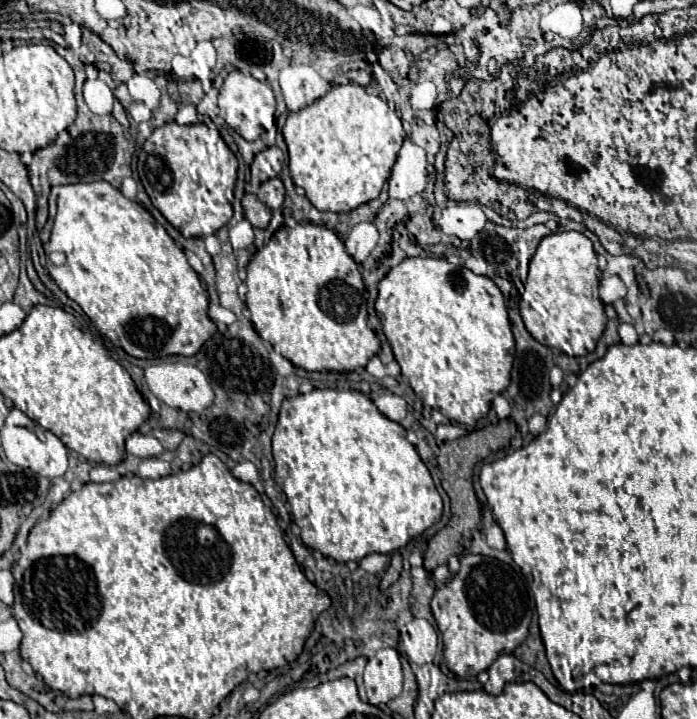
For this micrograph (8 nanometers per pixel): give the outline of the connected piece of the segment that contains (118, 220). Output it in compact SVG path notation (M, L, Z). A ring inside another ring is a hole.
M103 180L91 184L55 186L53 194L57 196L57 216L45 248L65 256L65 262L59 266L51 262L47 264L47 270L57 286L83 308L105 338L135 358L197 354L217 326L207 316L209 298L201 286L199 274L191 268L183 250L165 232L165 228L143 206L125 198L117 188Z

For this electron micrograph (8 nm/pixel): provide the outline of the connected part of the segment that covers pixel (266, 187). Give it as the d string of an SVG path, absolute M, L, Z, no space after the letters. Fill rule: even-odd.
M271 178L261 185L257 197L271 210L277 210L277 208L281 208L283 198L285 198L285 186L279 178Z

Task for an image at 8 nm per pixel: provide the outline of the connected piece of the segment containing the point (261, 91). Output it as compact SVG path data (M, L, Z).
M239 70L229 72L219 90L219 116L245 140L253 142L263 132L275 132L275 96L267 82L259 82L253 76L245 76Z

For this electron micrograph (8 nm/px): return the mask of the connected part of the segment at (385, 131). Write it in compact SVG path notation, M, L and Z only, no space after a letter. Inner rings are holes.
M357 82L333 84L323 98L299 112L291 112L283 126L283 138L289 150L289 172L295 186L305 190L307 198L317 210L329 210L337 214L351 212L379 196L405 136L407 134L403 130L401 118L395 114L395 110L389 110L383 98L367 94L367 90Z

